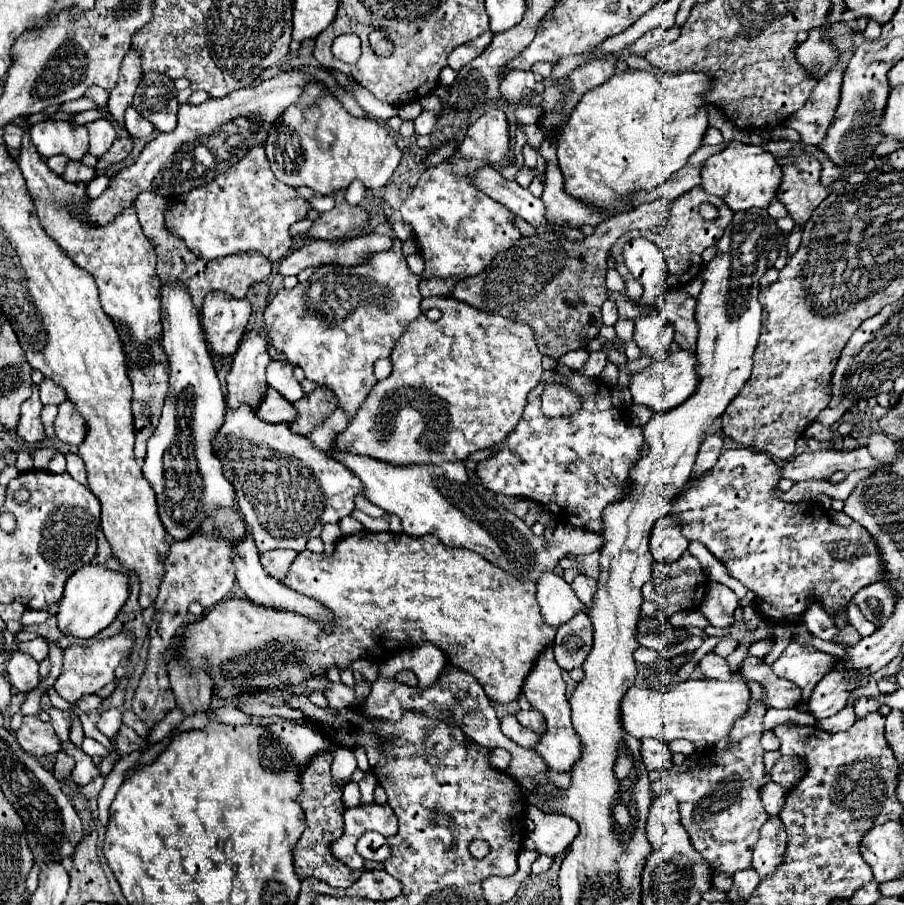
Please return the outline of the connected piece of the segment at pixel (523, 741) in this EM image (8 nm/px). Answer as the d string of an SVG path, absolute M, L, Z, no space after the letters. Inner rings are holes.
M505 714L501 718L501 730L503 730L503 734L509 740L513 740L515 744L519 744L523 748L533 748L535 742L541 738L541 734L525 728L525 726L521 726L513 714Z

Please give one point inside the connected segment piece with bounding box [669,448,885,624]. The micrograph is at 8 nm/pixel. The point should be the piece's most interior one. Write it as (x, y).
(786, 553)

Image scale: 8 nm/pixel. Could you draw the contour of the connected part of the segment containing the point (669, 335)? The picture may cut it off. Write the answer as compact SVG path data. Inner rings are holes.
M649 306L649 312L635 318L633 324L633 342L641 348L641 352L651 354L657 360L663 360L675 336L673 324L657 310L657 306Z

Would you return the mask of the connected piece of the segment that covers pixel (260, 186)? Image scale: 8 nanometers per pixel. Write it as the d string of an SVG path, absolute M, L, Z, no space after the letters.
M263 144L253 146L241 162L217 174L213 182L193 188L185 196L169 198L169 202L171 212L165 214L169 232L183 238L193 254L207 260L239 252L259 252L271 262L279 262L293 244L289 226L303 220L311 208L291 186L273 178Z

